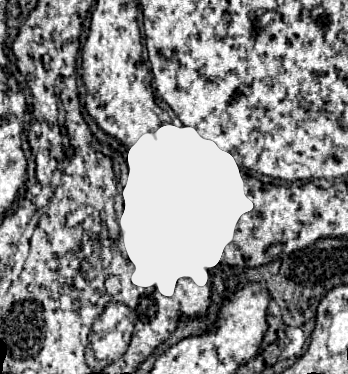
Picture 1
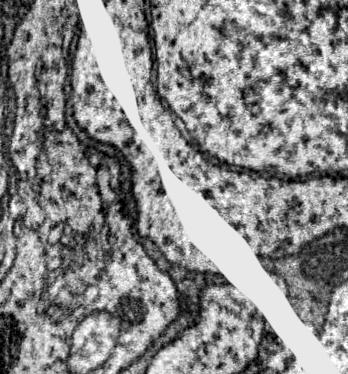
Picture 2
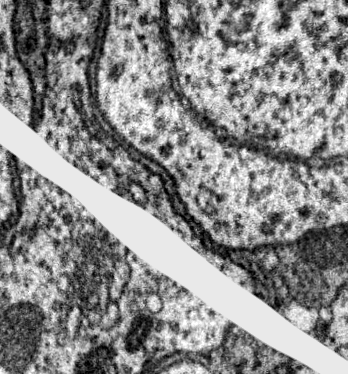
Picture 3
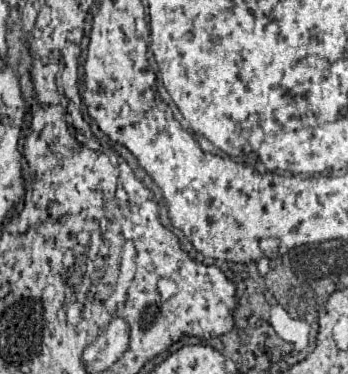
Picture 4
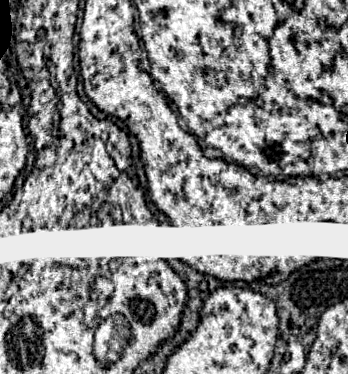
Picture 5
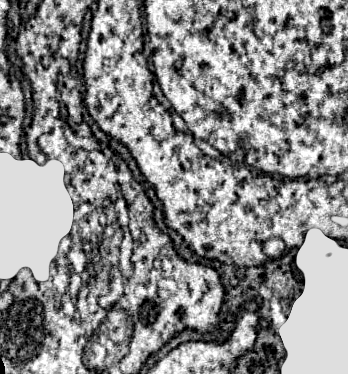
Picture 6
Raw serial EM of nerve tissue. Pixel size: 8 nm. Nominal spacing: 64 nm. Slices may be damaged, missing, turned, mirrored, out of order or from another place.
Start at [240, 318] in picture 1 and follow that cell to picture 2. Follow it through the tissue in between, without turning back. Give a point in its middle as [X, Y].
[204, 355]

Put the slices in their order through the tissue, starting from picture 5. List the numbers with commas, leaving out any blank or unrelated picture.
5, 2, 1, 6, 4, 3

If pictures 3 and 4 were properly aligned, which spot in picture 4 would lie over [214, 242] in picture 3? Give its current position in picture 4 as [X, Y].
[205, 252]

